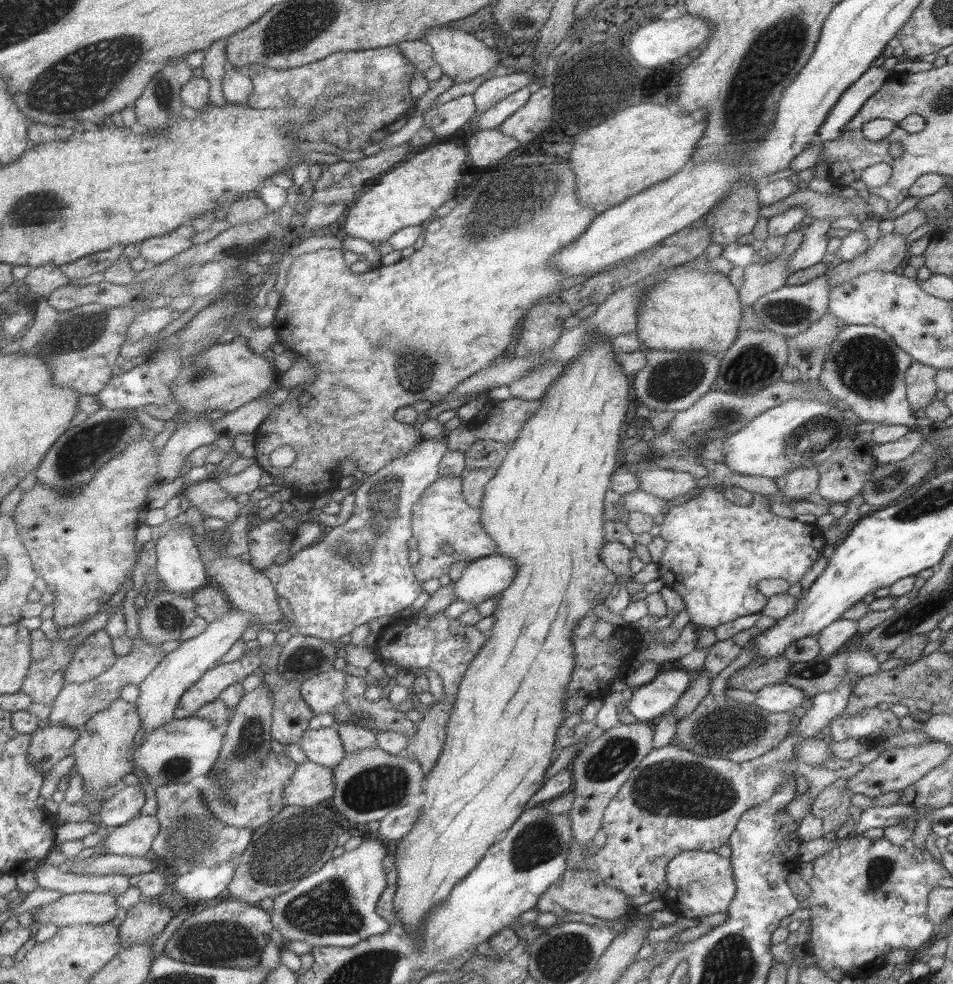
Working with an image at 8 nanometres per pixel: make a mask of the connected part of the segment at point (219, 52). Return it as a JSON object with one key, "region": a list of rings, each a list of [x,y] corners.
{"region":[[[227,39],[215,41],[204,51],[203,62],[197,71],[210,84],[208,90],[208,104],[223,106],[227,101],[222,95],[221,79],[226,75],[227,57],[225,57],[225,43]]]}

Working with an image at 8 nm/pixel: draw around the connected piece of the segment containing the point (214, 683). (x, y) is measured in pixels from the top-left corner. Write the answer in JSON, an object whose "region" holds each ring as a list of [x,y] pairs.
{"region":[[[247,651],[235,662],[227,662],[225,664],[218,664],[208,668],[191,686],[187,687],[187,690],[183,691],[181,698],[179,698],[179,702],[177,702],[177,706],[175,707],[173,718],[183,719],[194,715],[198,708],[217,699],[219,693],[222,690],[225,690],[225,688],[227,688],[232,682],[240,682],[245,677],[251,675],[251,672],[254,672],[260,664],[260,658]]]}

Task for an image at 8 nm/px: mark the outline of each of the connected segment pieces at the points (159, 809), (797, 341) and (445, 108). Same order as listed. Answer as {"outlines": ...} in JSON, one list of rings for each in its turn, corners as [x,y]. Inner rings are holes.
{"outlines":[[[[172,782],[154,788],[158,831],[150,846],[150,856],[170,877],[187,874],[196,866],[215,866],[237,858],[250,844],[252,830],[227,826],[206,807],[202,794],[195,786]]],[[[825,311],[821,318],[811,323],[803,332],[786,337],[786,364],[797,368],[798,376],[817,380],[832,340],[845,325],[846,322]]],[[[462,94],[456,99],[449,100],[435,108],[429,108],[423,114],[423,127],[427,126],[435,136],[451,136],[457,130],[463,128],[463,124],[469,122],[475,113],[472,94]]]]}

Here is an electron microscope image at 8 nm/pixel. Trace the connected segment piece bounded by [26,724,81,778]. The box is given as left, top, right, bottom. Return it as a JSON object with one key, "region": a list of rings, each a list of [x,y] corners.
{"region":[[[62,724],[45,726],[30,734],[31,742],[27,748],[26,761],[34,762],[36,770],[46,778],[50,770],[62,758],[70,755],[70,748],[75,744],[80,728],[67,728]]]}

